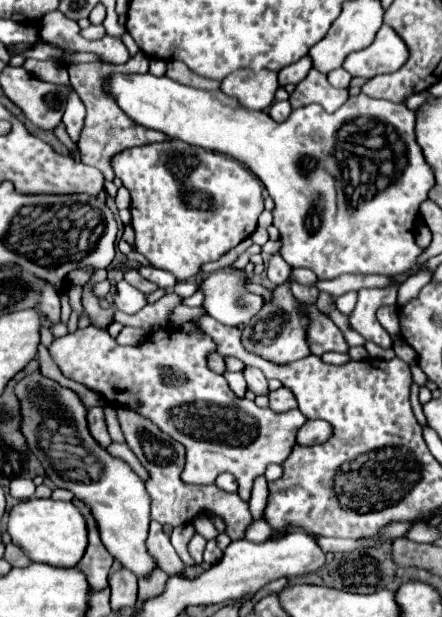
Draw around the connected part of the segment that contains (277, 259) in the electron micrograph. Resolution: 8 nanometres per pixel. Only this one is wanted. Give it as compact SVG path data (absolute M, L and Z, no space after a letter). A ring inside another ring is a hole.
M274 252L272 254L272 258L270 258L270 262L268 262L268 268L266 268L266 272L268 272L268 280L272 282L272 284L284 284L286 280L288 280L288 276L290 276L290 266L286 264L286 260L280 256L280 252Z

